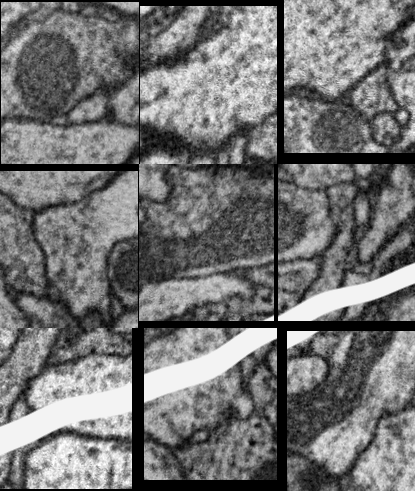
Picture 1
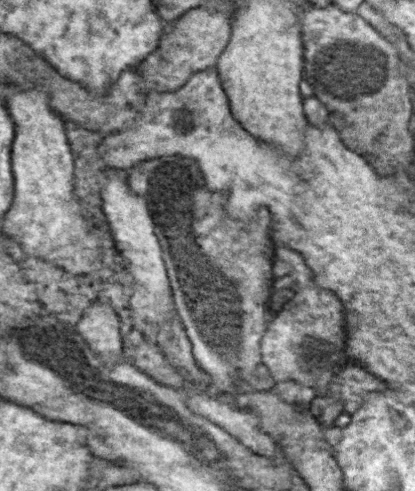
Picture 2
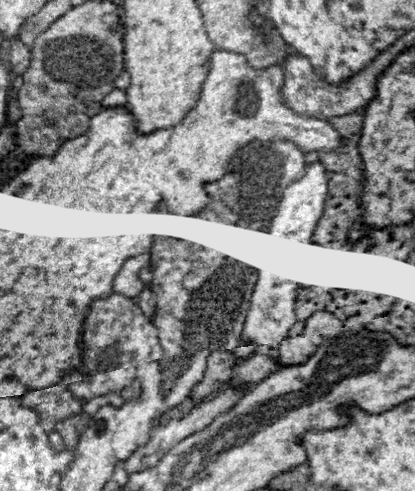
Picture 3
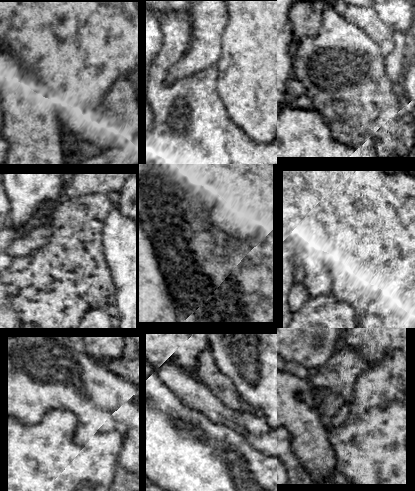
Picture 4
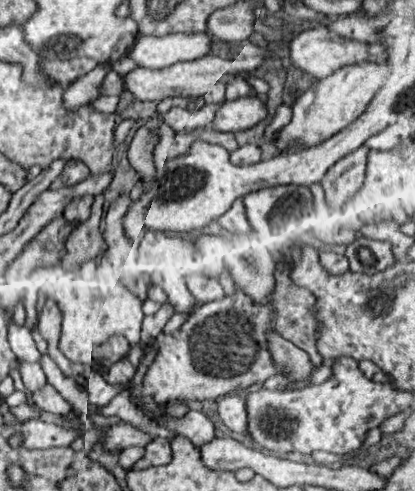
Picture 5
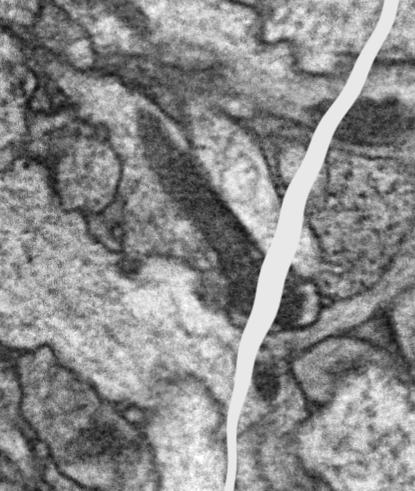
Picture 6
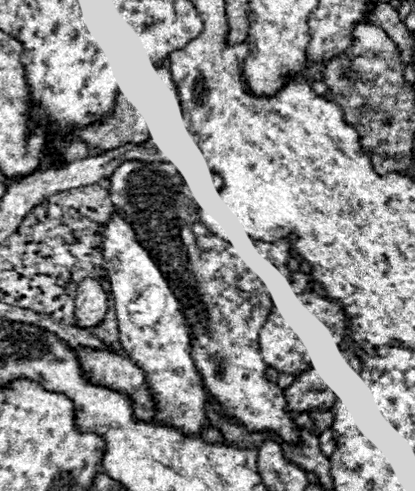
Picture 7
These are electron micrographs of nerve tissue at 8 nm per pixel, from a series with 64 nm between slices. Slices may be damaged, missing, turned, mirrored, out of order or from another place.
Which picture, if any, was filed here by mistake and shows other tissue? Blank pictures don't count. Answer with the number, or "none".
5

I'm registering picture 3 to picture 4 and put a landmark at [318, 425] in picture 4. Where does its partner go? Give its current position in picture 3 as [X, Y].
[81, 455]

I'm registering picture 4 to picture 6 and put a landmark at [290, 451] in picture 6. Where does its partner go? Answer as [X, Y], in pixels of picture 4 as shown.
[169, 36]

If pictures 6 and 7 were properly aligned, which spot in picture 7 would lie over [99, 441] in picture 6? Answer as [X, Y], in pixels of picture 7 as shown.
[355, 68]

